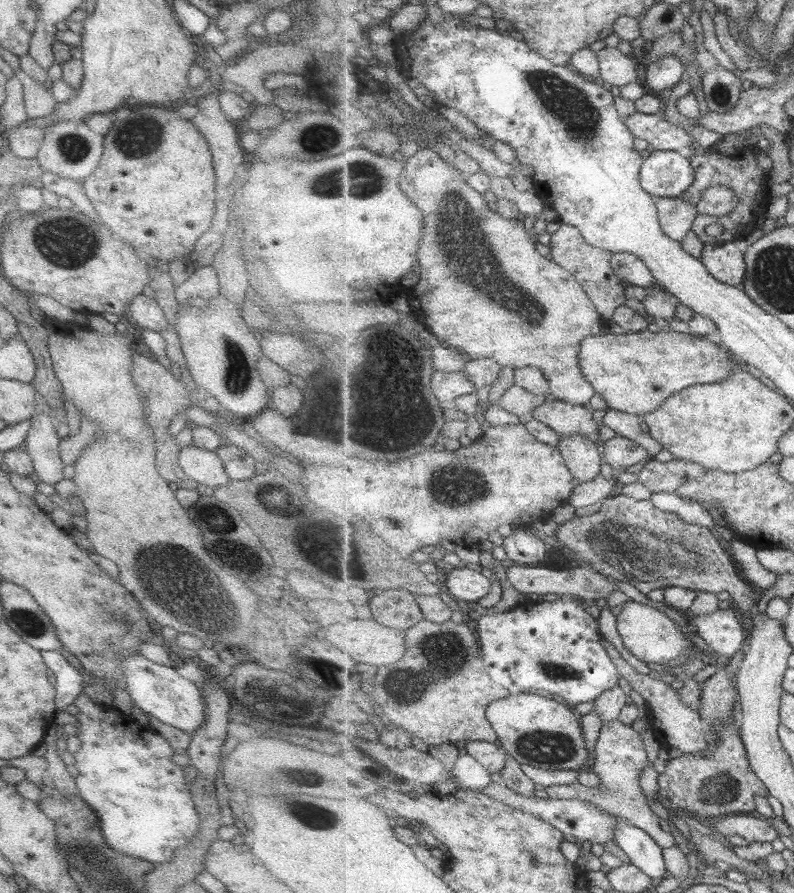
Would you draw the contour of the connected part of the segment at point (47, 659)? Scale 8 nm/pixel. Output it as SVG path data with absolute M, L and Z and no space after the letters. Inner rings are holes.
M40 651L43 663L55 676L55 711L65 710L66 706L73 705L79 694L82 694L81 670L69 665L69 662L59 651Z

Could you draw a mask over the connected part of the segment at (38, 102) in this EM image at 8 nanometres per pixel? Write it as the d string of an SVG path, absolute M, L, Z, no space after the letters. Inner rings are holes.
M20 69L15 70L13 74L20 81L23 90L26 116L29 119L37 119L50 115L56 103L44 84L35 82L33 78L29 78Z

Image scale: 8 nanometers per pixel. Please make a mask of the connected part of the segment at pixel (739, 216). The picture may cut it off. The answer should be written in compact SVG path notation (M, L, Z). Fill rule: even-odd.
M737 134L720 136L713 147L703 153L695 150L691 151L689 160L692 162L693 168L696 169L696 179L682 195L685 201L694 205L699 204L699 200L703 198L703 191L712 186L733 188L741 200L739 207L732 212L731 216L717 218L716 223L723 227L720 235L709 236L705 226L693 228L693 233L697 232L701 240L705 240L709 244L724 244L741 238L745 239L746 236L759 229L758 222L761 222L761 218L768 217L767 207L773 198L768 195L769 191L765 190L765 184L769 176L767 172L761 171L761 160L757 160L757 155L760 152L753 144L748 144L744 136L737 136Z

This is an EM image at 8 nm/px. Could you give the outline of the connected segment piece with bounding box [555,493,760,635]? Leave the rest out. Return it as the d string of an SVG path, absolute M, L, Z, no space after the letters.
M622 493L606 498L597 513L582 517L575 516L560 525L555 538L560 544L576 553L576 555L571 553L575 559L581 558L597 572L617 581L629 583L645 596L653 590L665 590L671 586L695 590L698 593L727 592L748 619L745 619L744 630L749 635L754 629L755 620L753 619L757 611L760 593L741 576L740 569L732 560L729 550L724 549L724 541L713 535L711 529L703 525L687 523L679 515L657 508L651 499L637 500Z

